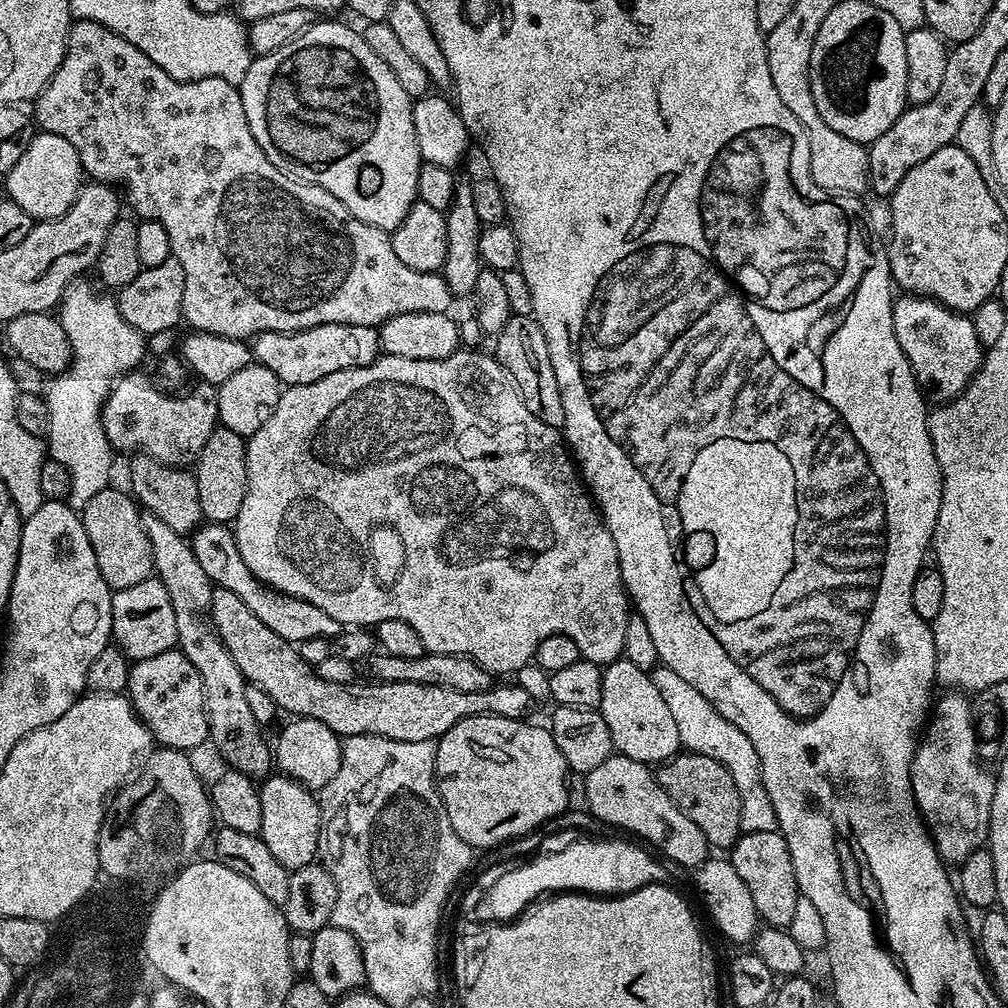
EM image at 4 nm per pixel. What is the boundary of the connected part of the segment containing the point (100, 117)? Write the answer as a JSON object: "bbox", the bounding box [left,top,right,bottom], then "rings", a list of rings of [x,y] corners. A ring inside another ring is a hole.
{"bbox":[34,20,454,341],"rings":[[[76,20],[73,23],[72,29],[68,32],[68,52],[64,55],[64,61],[59,70],[54,74],[51,82],[40,91],[39,96],[34,101],[34,120],[43,131],[50,134],[58,134],[58,138],[66,138],[66,142],[70,142],[70,146],[74,146],[74,150],[78,150],[78,158],[80,165],[84,167],[85,173],[93,181],[101,184],[110,184],[117,189],[122,190],[123,199],[137,212],[135,215],[140,220],[153,220],[159,222],[166,230],[166,234],[170,234],[170,246],[172,247],[172,259],[182,262],[182,270],[186,273],[186,290],[182,290],[182,320],[189,329],[205,332],[206,334],[214,334],[222,338],[230,338],[231,340],[247,341],[249,338],[255,338],[262,332],[301,332],[307,328],[314,326],[322,326],[323,324],[353,324],[354,326],[370,326],[376,328],[387,322],[390,318],[394,318],[398,314],[418,314],[419,312],[448,312],[451,309],[451,304],[454,303],[454,297],[450,286],[446,286],[443,275],[440,272],[423,272],[422,270],[410,270],[410,266],[406,266],[398,259],[398,254],[394,254],[394,246],[392,245],[391,235],[385,229],[378,226],[370,226],[366,222],[362,222],[358,218],[354,218],[354,214],[350,214],[350,210],[346,210],[346,206],[342,206],[342,202],[338,202],[338,198],[334,198],[334,194],[330,194],[326,190],[322,190],[316,184],[306,184],[302,180],[296,179],[294,176],[287,176],[282,170],[278,170],[278,166],[274,166],[274,162],[270,162],[270,158],[266,158],[266,154],[262,150],[262,146],[258,146],[258,142],[254,138],[254,134],[250,134],[250,122],[246,122],[246,110],[242,110],[242,98],[237,85],[226,82],[222,78],[202,78],[201,80],[175,80],[170,78],[170,74],[166,74],[166,70],[162,70],[162,66],[158,66],[154,62],[150,62],[150,58],[146,58],[146,54],[142,54],[142,50],[138,50],[138,46],[134,46],[130,42],[126,42],[126,38],[122,38],[118,34],[114,34],[106,26],[102,26],[98,22],[90,22],[89,20]]]}

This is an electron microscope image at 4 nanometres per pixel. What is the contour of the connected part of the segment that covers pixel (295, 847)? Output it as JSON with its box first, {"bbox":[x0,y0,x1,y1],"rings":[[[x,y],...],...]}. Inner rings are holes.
{"bbox":[258,774,320,870],"rings":[[[272,774],[259,785],[262,802],[262,826],[258,835],[282,866],[289,870],[313,863],[318,856],[320,802],[309,789],[286,775]]]}

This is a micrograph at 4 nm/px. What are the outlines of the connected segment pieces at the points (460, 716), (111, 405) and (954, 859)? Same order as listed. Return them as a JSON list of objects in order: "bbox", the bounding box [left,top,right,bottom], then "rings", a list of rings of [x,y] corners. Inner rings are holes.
[{"bbox":[210,587,532,742],"rings":[[[213,587],[212,607],[210,609],[210,623],[216,629],[218,638],[230,650],[230,658],[238,665],[238,670],[242,670],[247,683],[258,686],[258,690],[266,690],[270,698],[274,698],[277,709],[281,713],[289,712],[287,715],[292,718],[305,716],[314,718],[330,730],[334,730],[336,735],[343,738],[345,736],[381,736],[390,738],[394,742],[426,742],[427,740],[437,741],[441,736],[450,730],[458,722],[466,718],[475,716],[497,716],[498,718],[510,718],[511,720],[525,719],[529,714],[528,707],[532,704],[532,696],[520,684],[500,684],[495,683],[491,688],[475,692],[474,694],[462,694],[462,690],[442,690],[442,686],[422,686],[414,682],[388,682],[381,684],[371,682],[364,684],[361,688],[349,686],[347,684],[335,684],[326,682],[318,678],[315,667],[311,663],[307,664],[299,656],[297,649],[288,641],[278,638],[270,626],[266,626],[253,614],[238,598],[238,594],[230,594],[230,590]]]},{"bbox":[100,372,218,469],"rings":[[[126,372],[113,383],[100,414],[106,438],[117,453],[144,453],[152,460],[172,468],[187,469],[195,465],[218,427],[217,389],[200,382],[193,392],[186,393],[184,397],[171,396],[171,391],[141,372]]]},{"bbox":[910,690,996,866],"rings":[[[948,690],[943,694],[945,696],[941,700],[939,697],[935,701],[930,712],[930,719],[919,737],[916,752],[912,756],[910,782],[916,799],[916,808],[928,826],[928,832],[932,836],[940,859],[945,865],[959,866],[966,858],[970,858],[970,854],[974,854],[974,850],[985,847],[996,778],[991,771],[988,773],[980,765],[982,760],[978,755],[978,737],[969,697],[959,690]]]}]

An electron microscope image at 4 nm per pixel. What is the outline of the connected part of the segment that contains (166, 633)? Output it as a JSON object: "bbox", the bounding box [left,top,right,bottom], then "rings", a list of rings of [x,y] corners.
{"bbox":[112,578,178,662],"rings":[[[155,578],[138,582],[138,586],[126,586],[115,589],[112,593],[112,640],[129,661],[143,662],[146,658],[154,658],[163,652],[173,651],[177,647],[178,622],[174,614],[174,606],[170,602],[170,594],[166,594],[166,586]]]}

